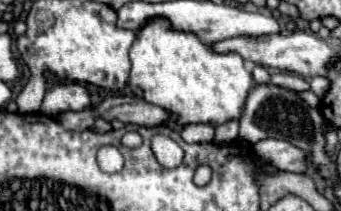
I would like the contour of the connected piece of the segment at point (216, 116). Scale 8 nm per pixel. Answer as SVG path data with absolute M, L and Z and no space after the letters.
M148 19L130 47L132 71L128 85L134 95L170 111L180 125L208 123L218 127L240 117L248 91L254 85L250 71L236 53L216 53L198 35L176 31L168 19Z

